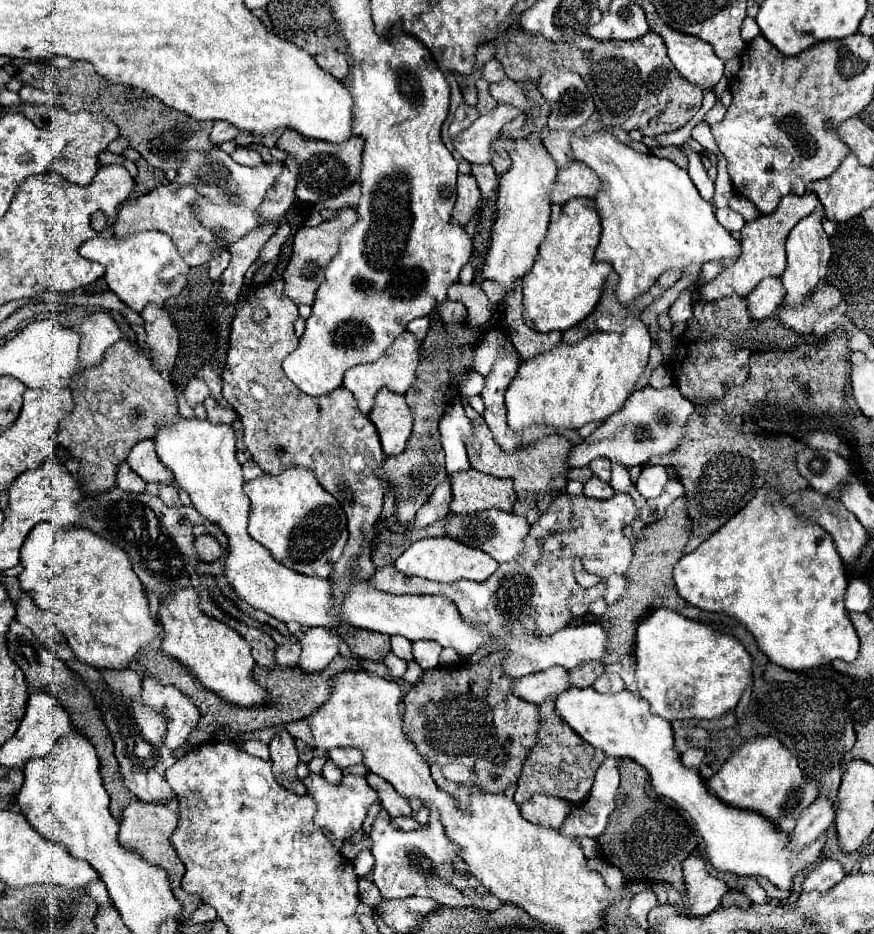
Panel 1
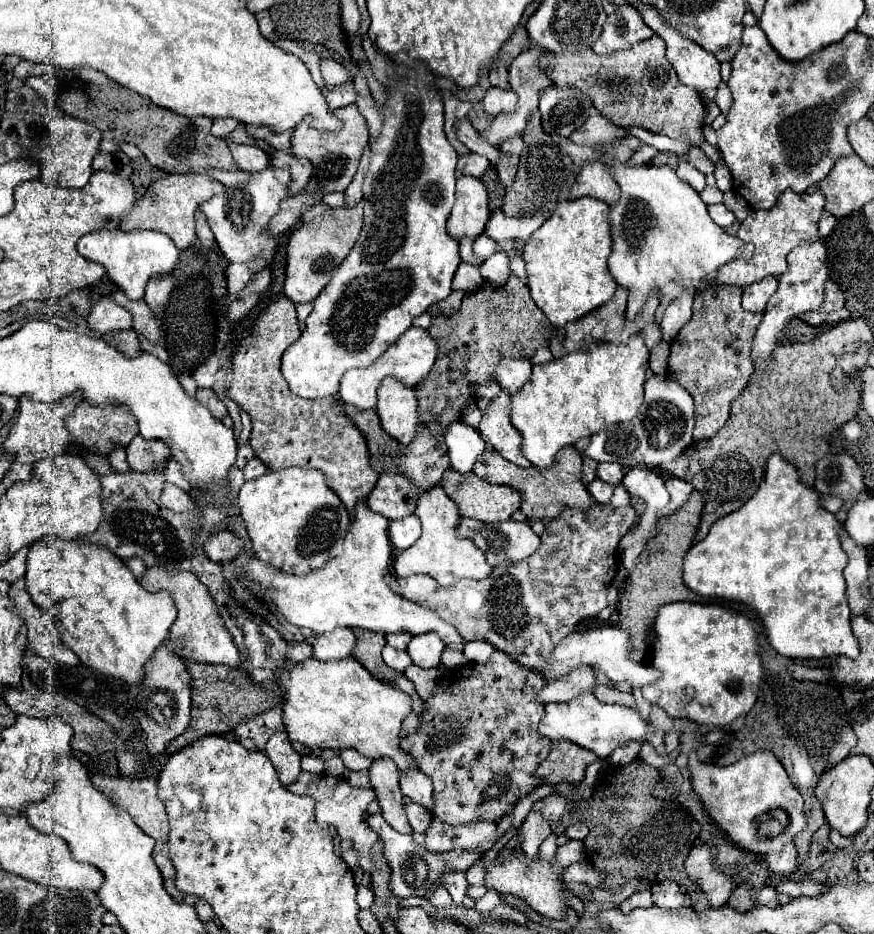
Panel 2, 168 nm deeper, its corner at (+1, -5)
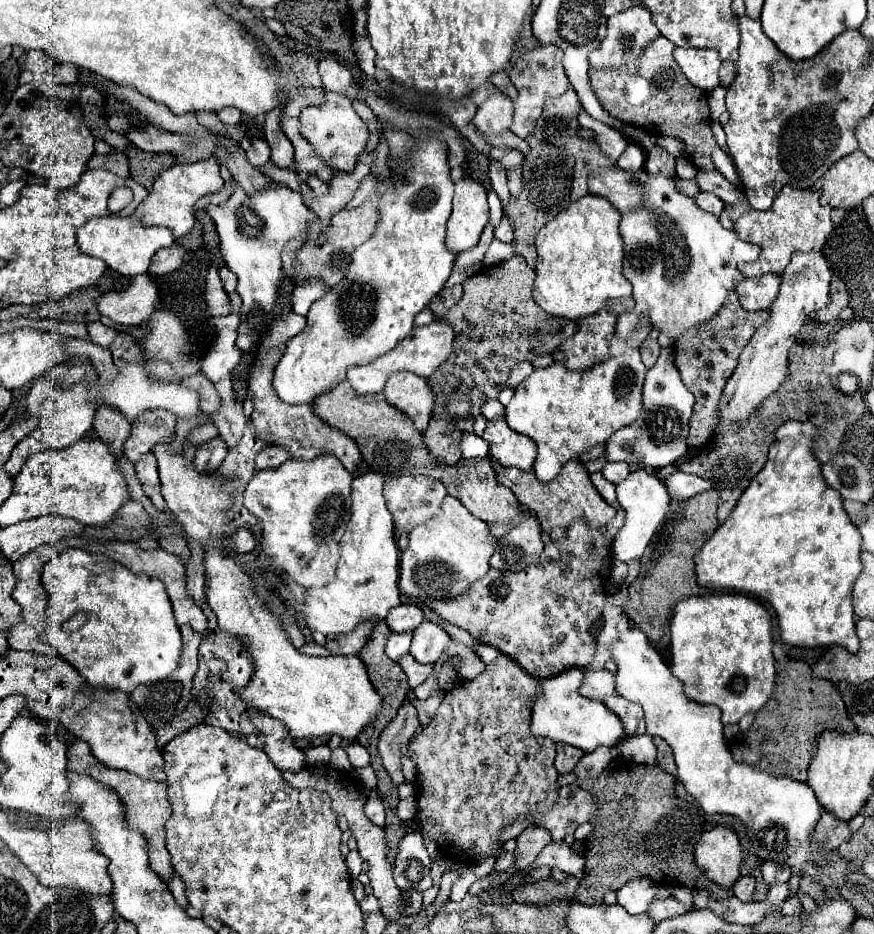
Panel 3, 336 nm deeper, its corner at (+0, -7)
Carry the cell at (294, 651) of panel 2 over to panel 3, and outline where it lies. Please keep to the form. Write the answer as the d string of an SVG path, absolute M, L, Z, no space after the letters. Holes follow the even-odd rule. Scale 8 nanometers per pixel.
M310 641L310 643L302 645L300 651L306 653L306 655L330 655L330 649L326 649L324 645L320 645L320 643L316 643L316 641Z

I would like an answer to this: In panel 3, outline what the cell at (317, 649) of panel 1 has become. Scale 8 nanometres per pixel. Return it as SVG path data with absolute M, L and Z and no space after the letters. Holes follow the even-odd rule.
M364 621L364 623L356 625L354 631L336 637L340 655L358 655L360 649L366 645L366 641L368 641L374 625L376 625L376 621Z

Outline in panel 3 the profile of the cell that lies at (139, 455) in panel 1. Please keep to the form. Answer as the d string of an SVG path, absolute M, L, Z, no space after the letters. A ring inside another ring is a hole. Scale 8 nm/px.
M154 409L154 411L144 411L132 423L130 437L124 443L124 457L132 463L140 459L140 455L152 451L156 443L168 441L174 435L176 427L176 417L170 411Z

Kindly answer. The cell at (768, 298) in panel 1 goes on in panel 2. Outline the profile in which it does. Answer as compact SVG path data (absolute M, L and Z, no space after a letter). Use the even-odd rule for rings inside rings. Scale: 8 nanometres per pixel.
M765 277L763 281L759 281L755 285L747 285L743 289L743 309L763 313L769 297L775 291L777 291L777 279L775 277Z

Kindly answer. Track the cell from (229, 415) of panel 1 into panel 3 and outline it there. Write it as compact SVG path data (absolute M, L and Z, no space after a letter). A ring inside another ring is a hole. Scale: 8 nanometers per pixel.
M202 373L184 377L180 383L184 383L184 387L194 389L198 393L198 397L200 397L200 409L204 413L214 413L220 407L220 397L218 397L214 385Z

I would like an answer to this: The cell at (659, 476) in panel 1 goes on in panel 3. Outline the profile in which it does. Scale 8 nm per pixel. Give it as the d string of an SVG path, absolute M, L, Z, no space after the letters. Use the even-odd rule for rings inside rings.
M638 469L638 471L632 471L624 481L620 481L616 485L616 495L618 495L618 503L624 507L626 511L626 523L624 527L618 531L618 535L614 537L612 541L612 557L614 559L620 559L620 561L632 561L632 559L638 559L642 557L644 549L648 547L652 535L656 533L658 525L664 521L666 513L668 513L668 505L670 505L670 497L666 493L666 485L646 473L644 469Z

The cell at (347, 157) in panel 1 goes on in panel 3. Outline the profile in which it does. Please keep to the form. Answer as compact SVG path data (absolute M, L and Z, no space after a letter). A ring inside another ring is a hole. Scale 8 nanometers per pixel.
M326 93L320 107L304 107L300 113L302 135L316 147L316 155L338 171L352 171L358 153L364 151L368 141L368 127L352 109L352 101L346 95Z

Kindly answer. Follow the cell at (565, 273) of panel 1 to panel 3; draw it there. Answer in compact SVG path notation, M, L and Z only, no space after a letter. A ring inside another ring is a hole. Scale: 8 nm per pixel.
M584 195L574 201L568 209L560 211L554 219L550 219L536 237L538 249L538 265L536 265L536 281L534 281L534 299L536 303L556 317L566 319L582 319L604 307L608 299L624 299L630 297L632 285L622 275L622 257L624 243L618 233L620 211L600 195Z

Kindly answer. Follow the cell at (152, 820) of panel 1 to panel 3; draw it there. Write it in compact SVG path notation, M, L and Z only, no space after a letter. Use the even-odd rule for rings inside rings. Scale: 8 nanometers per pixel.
M76 739L70 745L68 751L68 769L74 773L82 773L82 775L90 775L92 779L100 781L102 785L106 785L110 791L114 791L120 801L124 803L124 819L126 825L134 831L140 831L148 843L148 857L150 857L150 867L164 879L168 881L174 873L172 865L170 865L170 853L166 849L166 831L164 825L170 819L170 801L168 801L168 785L164 781L154 781L154 779L142 779L136 773L128 773L128 771L120 771L120 769L110 769L104 763L96 761L96 757L92 755L90 747L86 741Z

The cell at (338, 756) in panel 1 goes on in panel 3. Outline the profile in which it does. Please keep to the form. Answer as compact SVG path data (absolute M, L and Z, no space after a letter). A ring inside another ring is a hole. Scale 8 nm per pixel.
M354 741L354 743L350 743L348 747L346 747L346 753L348 753L348 759L350 759L350 763L352 763L352 767L366 767L366 765L370 765L370 759L368 759L368 751L358 743L358 741Z

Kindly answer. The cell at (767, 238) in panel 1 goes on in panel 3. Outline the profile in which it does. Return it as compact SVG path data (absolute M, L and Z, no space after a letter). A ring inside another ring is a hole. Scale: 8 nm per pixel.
M784 185L778 197L774 199L772 207L766 211L748 211L736 223L734 231L740 235L742 241L750 241L762 247L762 253L756 261L744 263L740 271L744 277L760 277L764 273L782 273L790 261L794 251L820 251L826 239L830 237L834 223L830 219L832 207L820 205L820 191L816 189L794 189Z

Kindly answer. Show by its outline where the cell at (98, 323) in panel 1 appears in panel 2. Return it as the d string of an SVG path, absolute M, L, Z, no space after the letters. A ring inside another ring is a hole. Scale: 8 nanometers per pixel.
M103 297L97 305L93 305L91 315L87 317L87 325L95 335L105 337L115 331L131 329L131 315L109 297Z

